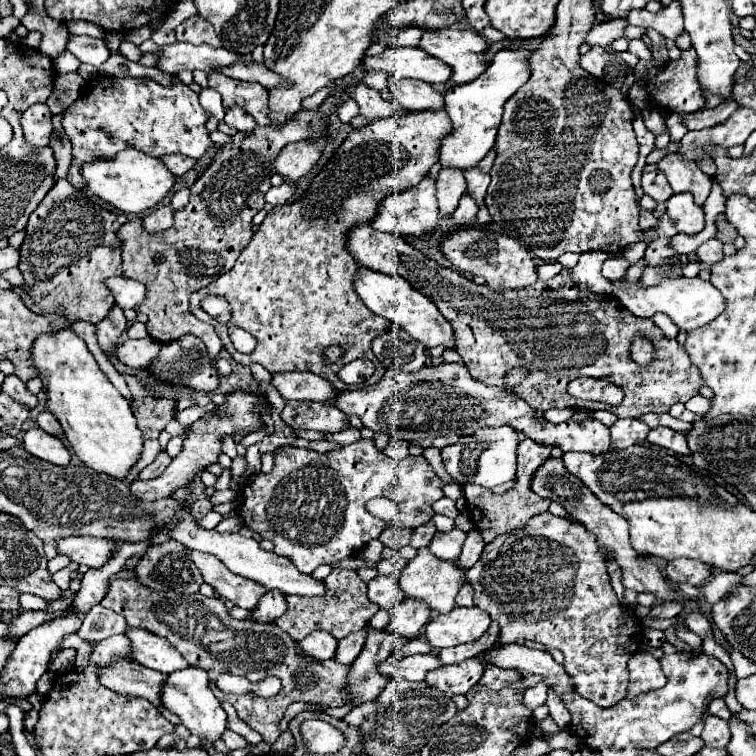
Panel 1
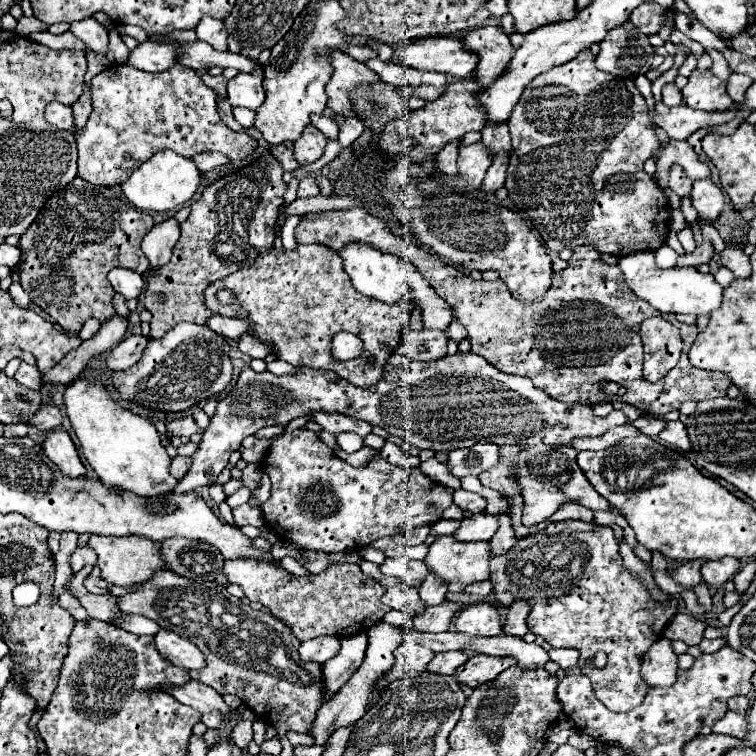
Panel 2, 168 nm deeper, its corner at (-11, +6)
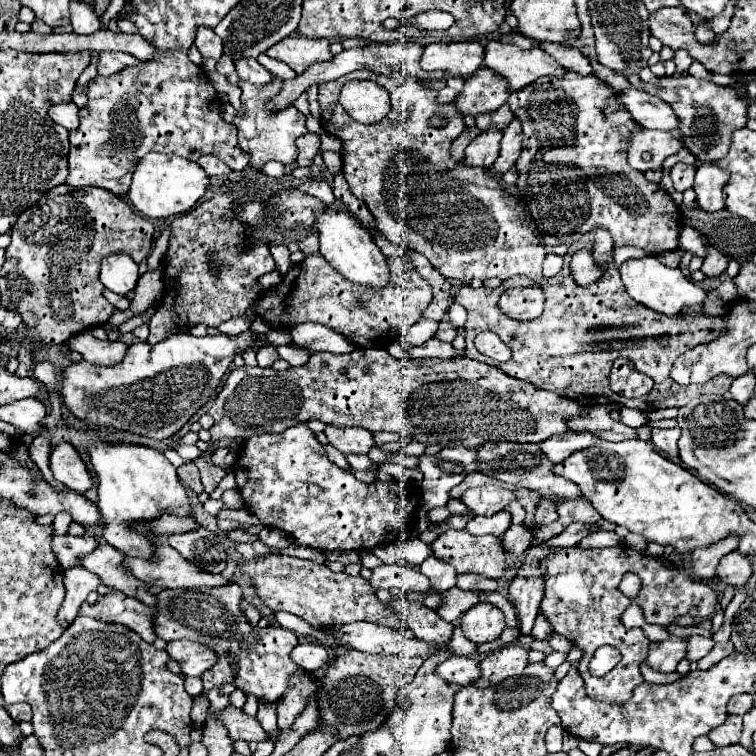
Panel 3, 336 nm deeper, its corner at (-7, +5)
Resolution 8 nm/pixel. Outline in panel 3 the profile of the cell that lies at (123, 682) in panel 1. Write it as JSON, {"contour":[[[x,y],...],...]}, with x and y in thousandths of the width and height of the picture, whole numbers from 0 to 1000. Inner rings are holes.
{"contour":[[[303,933],[300,938],[292,938],[287,943],[287,948],[300,962],[306,978],[321,978],[327,983],[329,980],[351,980],[351,978],[356,978],[340,951],[327,948],[319,938],[313,938],[308,933]]]}

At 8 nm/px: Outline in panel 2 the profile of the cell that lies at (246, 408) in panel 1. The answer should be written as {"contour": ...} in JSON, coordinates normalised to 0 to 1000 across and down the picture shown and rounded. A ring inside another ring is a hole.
{"contour":[[[520,466],[507,484],[501,508],[491,513],[475,513],[438,489],[393,487],[388,495],[364,497],[356,489],[337,492],[332,484],[321,484],[313,508],[290,529],[287,545],[269,571],[263,595],[255,603],[253,622],[237,635],[231,651],[253,651],[282,640],[303,614],[306,598],[319,590],[324,577],[351,563],[380,563],[388,553],[414,545],[446,545],[470,556],[483,556],[491,563],[504,563],[515,574],[530,577],[552,593],[567,593],[573,598],[597,598],[599,593],[623,590],[639,582],[660,590],[742,590],[761,579],[795,577],[806,566],[829,558],[821,542],[811,542],[803,553],[792,553],[779,534],[745,534],[708,513],[700,500],[660,492],[639,471],[626,466],[604,466],[573,479],[538,476]]]}

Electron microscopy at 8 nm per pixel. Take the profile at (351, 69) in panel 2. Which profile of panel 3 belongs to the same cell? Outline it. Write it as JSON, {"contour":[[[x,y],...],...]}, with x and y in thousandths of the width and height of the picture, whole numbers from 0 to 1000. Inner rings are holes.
{"contour":[[[388,46],[369,54],[369,60],[353,65],[353,73],[380,83],[385,91],[390,91],[393,99],[398,99],[409,86],[435,81],[440,75],[433,52],[406,52],[398,46]]]}

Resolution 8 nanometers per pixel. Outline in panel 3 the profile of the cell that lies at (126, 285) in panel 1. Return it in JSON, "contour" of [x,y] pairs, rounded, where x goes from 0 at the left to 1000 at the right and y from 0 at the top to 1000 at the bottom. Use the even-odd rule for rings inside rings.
{"contour":[[[144,337],[136,343],[131,366],[144,385],[155,390],[168,390],[181,377],[184,353],[171,337]]]}

